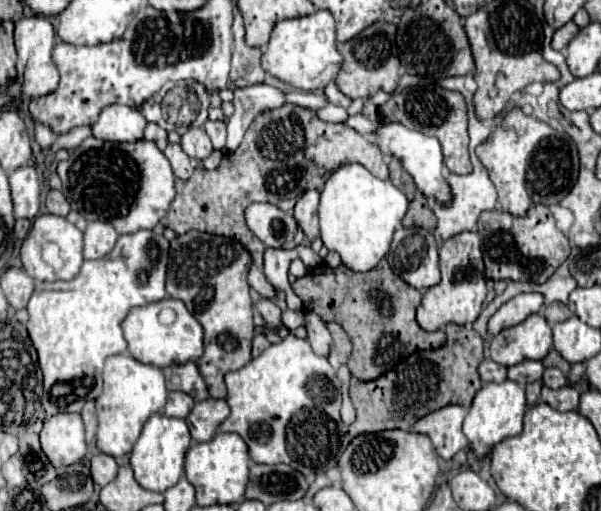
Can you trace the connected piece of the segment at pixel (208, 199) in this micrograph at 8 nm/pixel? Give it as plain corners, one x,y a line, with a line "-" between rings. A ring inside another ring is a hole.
283,105
281,109
271,109
271,111
263,111
259,117
255,117
255,121
251,123
251,127
247,129
241,145
233,151
233,153
227,153
221,161
221,165
213,171
205,171
205,169
199,169
199,165
195,167
195,173
187,179
187,181
177,181
175,183
175,189
177,189
177,195
167,211
167,215
161,219
161,223
169,229
173,229
177,235
183,235
191,229
197,229
197,231
203,231
203,233
213,233
213,235
223,235
223,237
231,237
235,241
239,241
241,245
245,245
245,249
251,253
251,269
249,269
249,285
261,295
261,297
267,297
267,299
273,299
275,297
275,287
265,279
263,275
263,251
265,251
265,245
249,231
247,223
245,223
245,217
243,217
243,211
249,203
253,201
267,201
267,203
273,203
281,209
293,209
297,199
307,191
307,189
317,189
321,191
325,181
329,179
329,175
339,169
341,165
345,163
359,163
363,165
365,169
369,169
375,177
379,179
389,179
389,169
387,165
383,163
383,155
379,151
379,147
359,135
355,129
343,125
343,123
325,123
321,121
315,111
311,109
303,109
303,107
295,107
295,105

